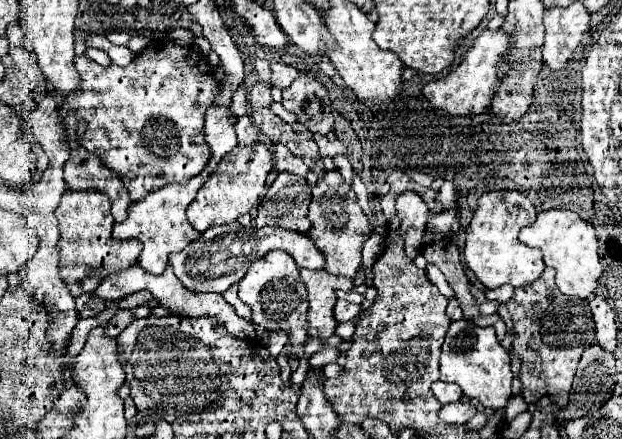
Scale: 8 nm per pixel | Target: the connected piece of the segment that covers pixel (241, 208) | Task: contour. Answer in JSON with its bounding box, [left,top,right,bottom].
[188,142,272,232]

